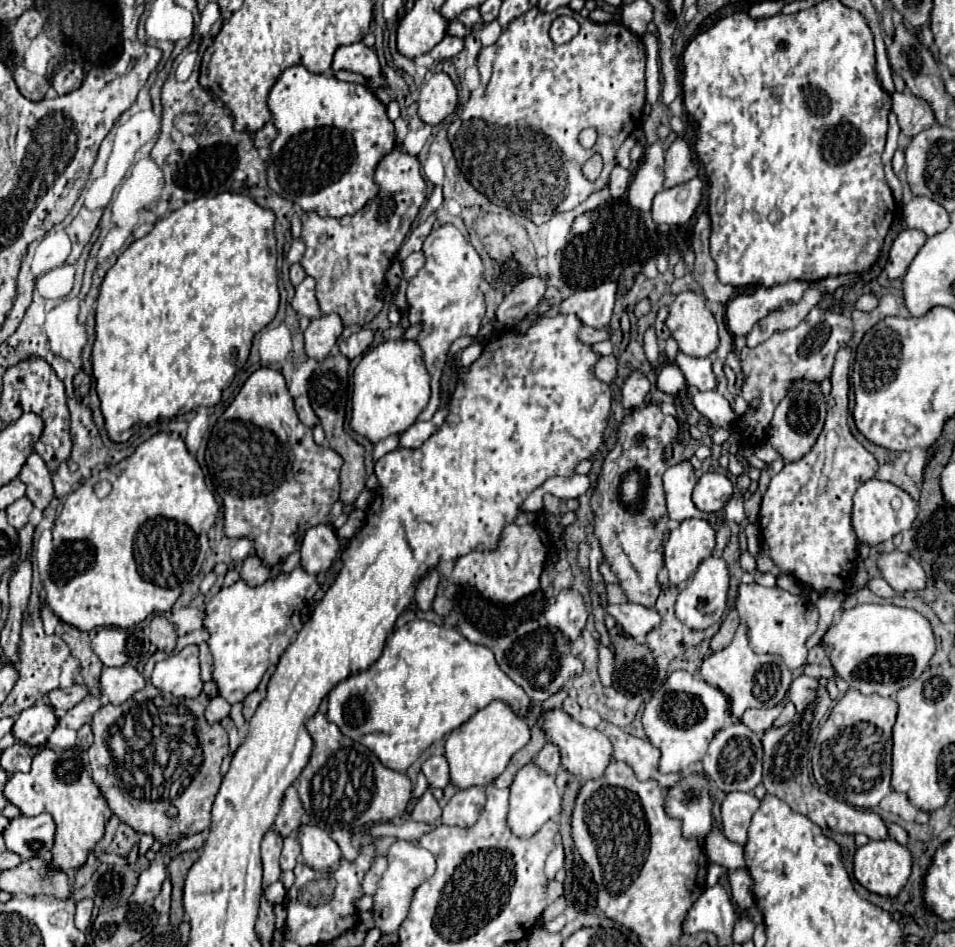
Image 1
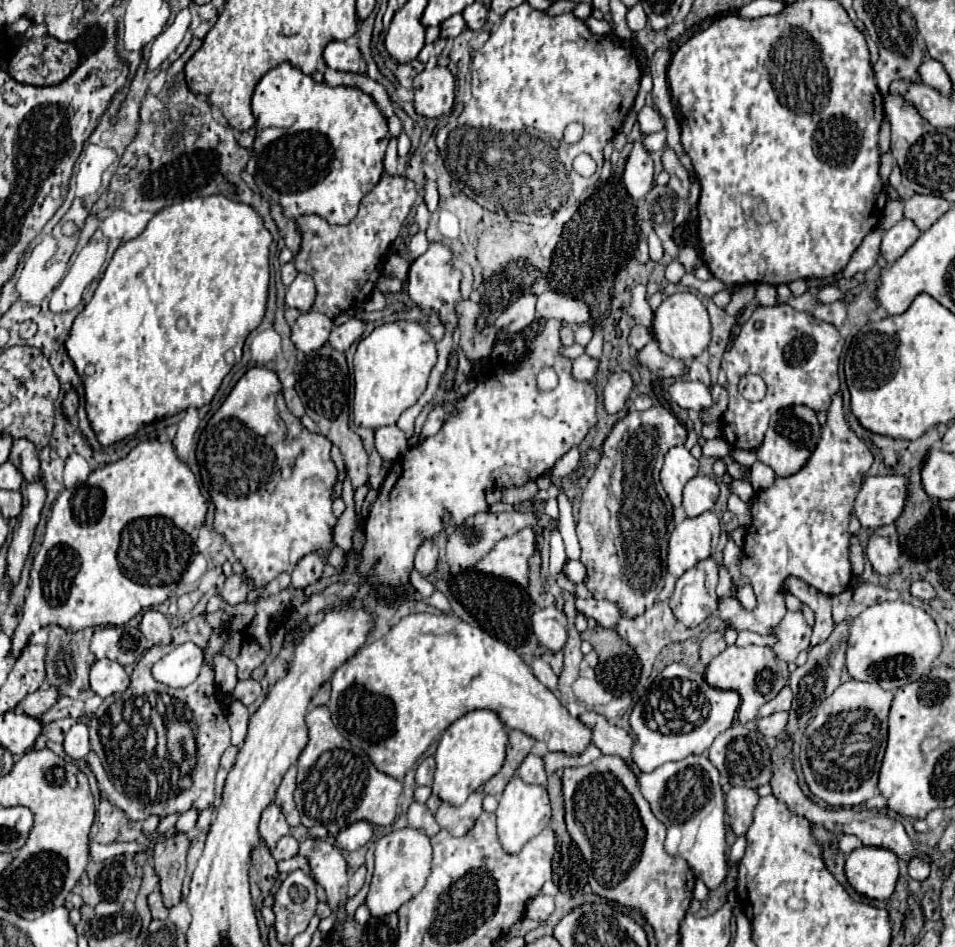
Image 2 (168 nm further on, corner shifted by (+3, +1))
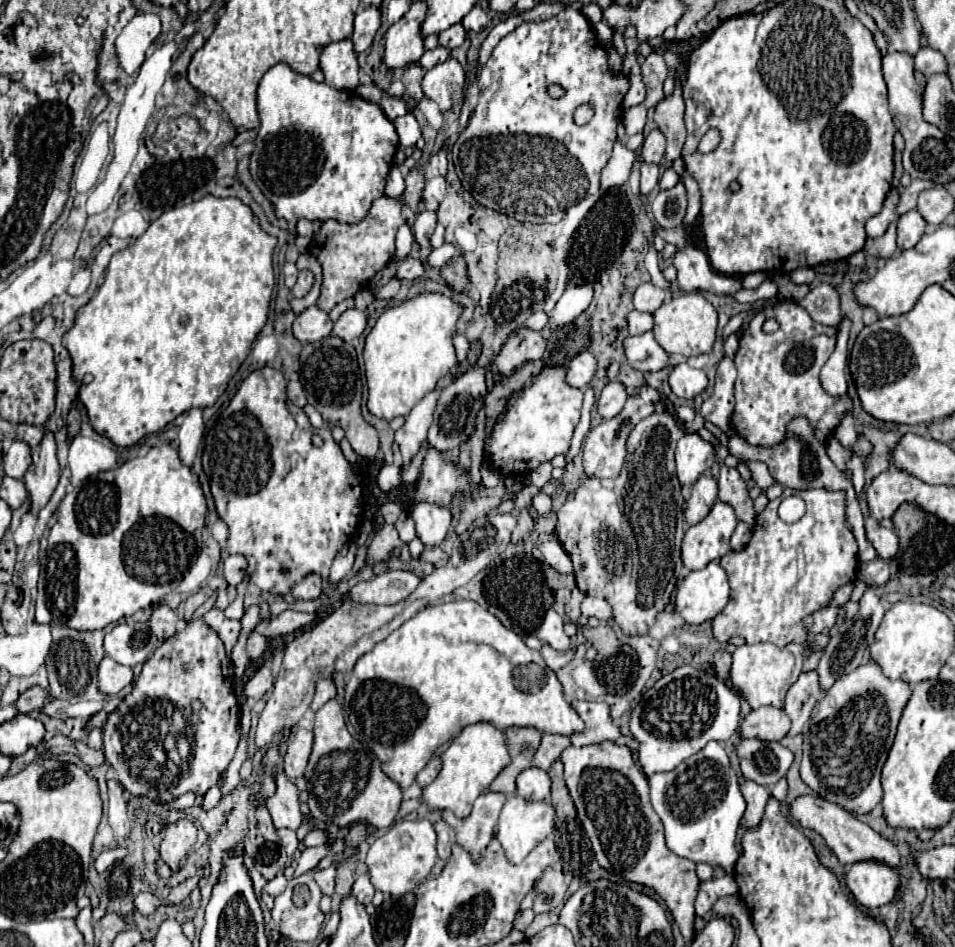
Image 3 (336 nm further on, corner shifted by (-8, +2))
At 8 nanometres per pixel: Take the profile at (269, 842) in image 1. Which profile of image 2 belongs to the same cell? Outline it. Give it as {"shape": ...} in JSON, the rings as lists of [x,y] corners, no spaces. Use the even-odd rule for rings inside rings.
{"shape":[[[274,802],[268,804],[268,808],[262,812],[260,836],[262,836],[262,840],[270,846],[270,850],[272,850],[272,846],[276,846],[276,842],[278,842],[282,836],[288,834],[288,830],[290,830],[290,826],[288,826],[282,810],[280,810]]]}

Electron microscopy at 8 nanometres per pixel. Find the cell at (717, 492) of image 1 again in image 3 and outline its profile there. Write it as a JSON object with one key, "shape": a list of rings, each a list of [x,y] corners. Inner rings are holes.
{"shape":[[[701,475],[697,479],[697,483],[691,489],[691,497],[687,501],[687,509],[685,509],[685,519],[689,525],[695,525],[707,517],[707,513],[711,511],[711,505],[715,505],[717,501],[717,491],[719,487],[713,477]]]}

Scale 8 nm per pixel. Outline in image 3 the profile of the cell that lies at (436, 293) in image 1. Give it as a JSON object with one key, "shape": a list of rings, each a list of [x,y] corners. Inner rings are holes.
{"shape":[[[441,379],[439,385],[437,385],[437,389],[433,393],[429,393],[427,397],[423,397],[411,409],[411,413],[405,419],[405,425],[399,431],[395,431],[395,443],[401,449],[403,465],[407,465],[411,461],[411,457],[419,449],[421,441],[427,437],[427,431],[429,431],[429,425],[431,425],[431,417],[433,417],[439,393],[443,389],[443,383],[445,383],[445,379]]]}

